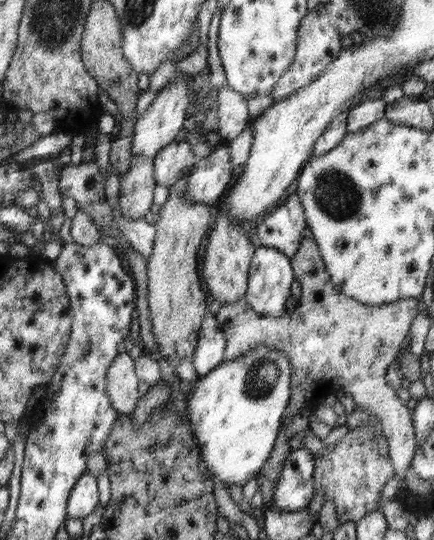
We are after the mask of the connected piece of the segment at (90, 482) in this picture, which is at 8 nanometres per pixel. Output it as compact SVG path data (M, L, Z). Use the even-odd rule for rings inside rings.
M86 471L76 483L68 502L68 516L83 520L89 516L99 503L99 484L96 476Z

